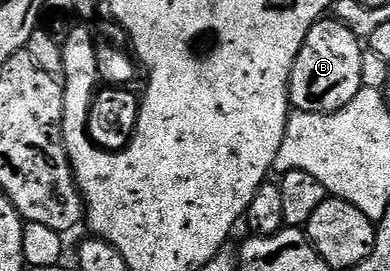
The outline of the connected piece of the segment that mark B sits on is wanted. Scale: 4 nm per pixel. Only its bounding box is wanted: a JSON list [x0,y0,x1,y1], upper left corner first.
[288,19,365,113]

